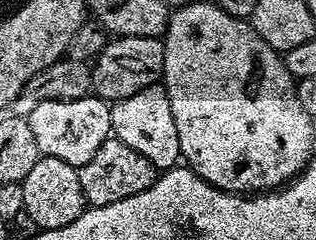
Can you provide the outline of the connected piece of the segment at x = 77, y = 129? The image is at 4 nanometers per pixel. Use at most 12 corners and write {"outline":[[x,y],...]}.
{"outline":[[106,100],[43,101],[27,118],[40,154],[87,165],[110,138]]}

